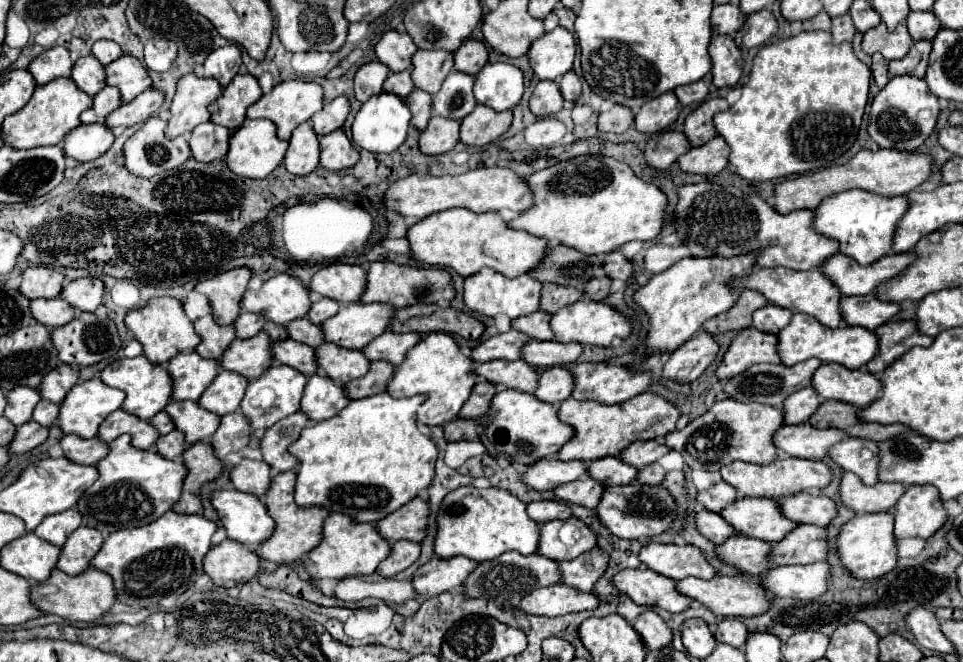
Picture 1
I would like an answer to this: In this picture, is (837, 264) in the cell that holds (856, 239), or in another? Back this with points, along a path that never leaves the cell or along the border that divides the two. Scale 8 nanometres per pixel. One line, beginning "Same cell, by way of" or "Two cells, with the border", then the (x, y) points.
Two cells, with the border (838, 253), (850, 256), (863, 266), (875, 263), (877, 260), (882, 259), (883, 256), (892, 253)

